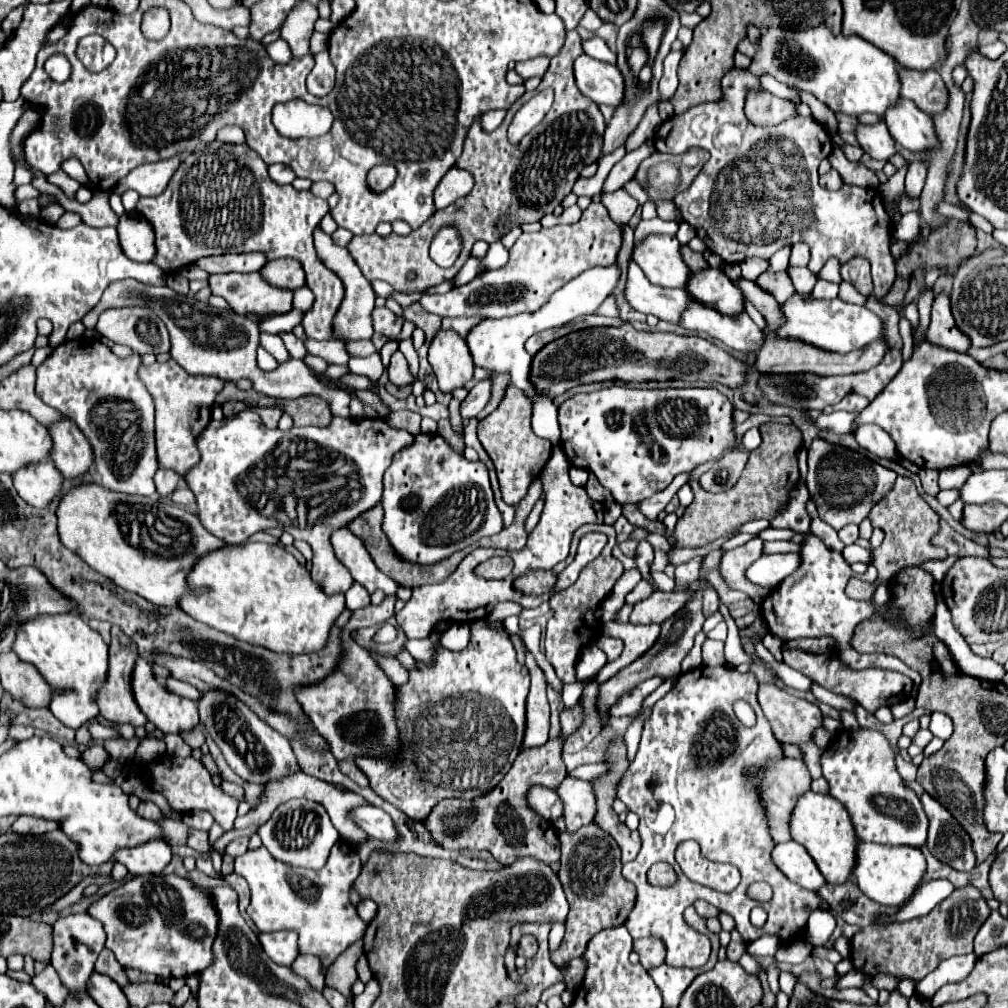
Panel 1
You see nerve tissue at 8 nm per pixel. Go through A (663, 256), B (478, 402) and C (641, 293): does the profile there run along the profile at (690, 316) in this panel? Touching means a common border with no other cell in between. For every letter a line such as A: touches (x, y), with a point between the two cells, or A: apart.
A: apart
B: apart
C: touches (683, 310)

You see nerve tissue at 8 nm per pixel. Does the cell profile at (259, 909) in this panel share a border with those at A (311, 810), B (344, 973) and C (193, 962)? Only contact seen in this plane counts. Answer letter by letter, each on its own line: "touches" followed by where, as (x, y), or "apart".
A: touches (297, 866)
B: touches (340, 954)
C: apart

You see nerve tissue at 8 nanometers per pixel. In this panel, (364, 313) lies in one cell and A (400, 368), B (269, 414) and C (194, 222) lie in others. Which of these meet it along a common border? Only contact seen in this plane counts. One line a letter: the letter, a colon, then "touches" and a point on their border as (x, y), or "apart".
A: apart
B: apart
C: touches (344, 291)

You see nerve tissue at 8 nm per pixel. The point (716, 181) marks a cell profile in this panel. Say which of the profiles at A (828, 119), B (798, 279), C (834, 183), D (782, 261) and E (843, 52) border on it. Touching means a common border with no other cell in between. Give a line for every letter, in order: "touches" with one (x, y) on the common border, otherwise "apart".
A: touches (821, 124)
B: touches (811, 271)
C: touches (830, 189)
D: touches (779, 250)
E: touches (752, 72)

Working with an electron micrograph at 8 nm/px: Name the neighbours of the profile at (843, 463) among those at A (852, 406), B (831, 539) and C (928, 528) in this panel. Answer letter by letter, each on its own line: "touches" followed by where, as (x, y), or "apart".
A: apart
B: touches (820, 516)
C: touches (893, 485)

